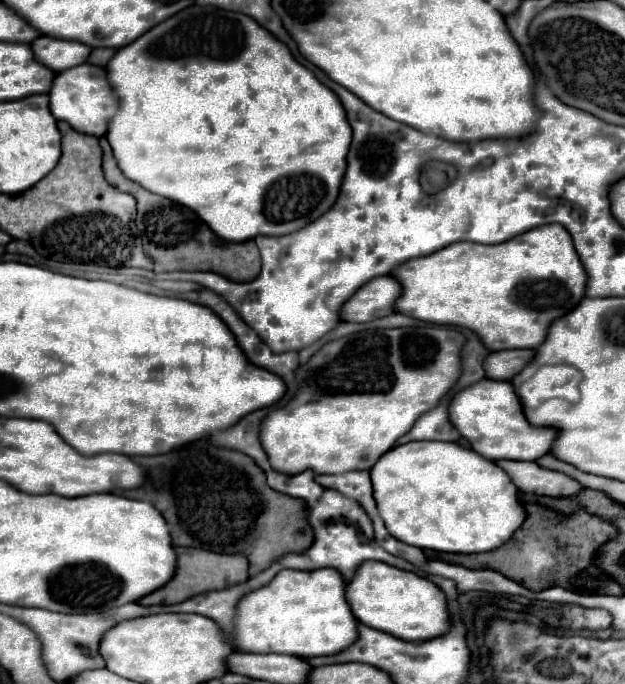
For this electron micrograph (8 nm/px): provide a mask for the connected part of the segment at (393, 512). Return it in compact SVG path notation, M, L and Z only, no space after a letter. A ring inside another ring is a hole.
M410 441L396 445L376 461L376 465L370 469L370 477L378 515L384 519L388 533L398 541L406 545L418 545L420 549L446 553L492 551L506 543L526 519L526 513L516 495L518 489L510 477L506 477L506 473L502 473L496 463L480 457L472 449L460 447L458 443Z

